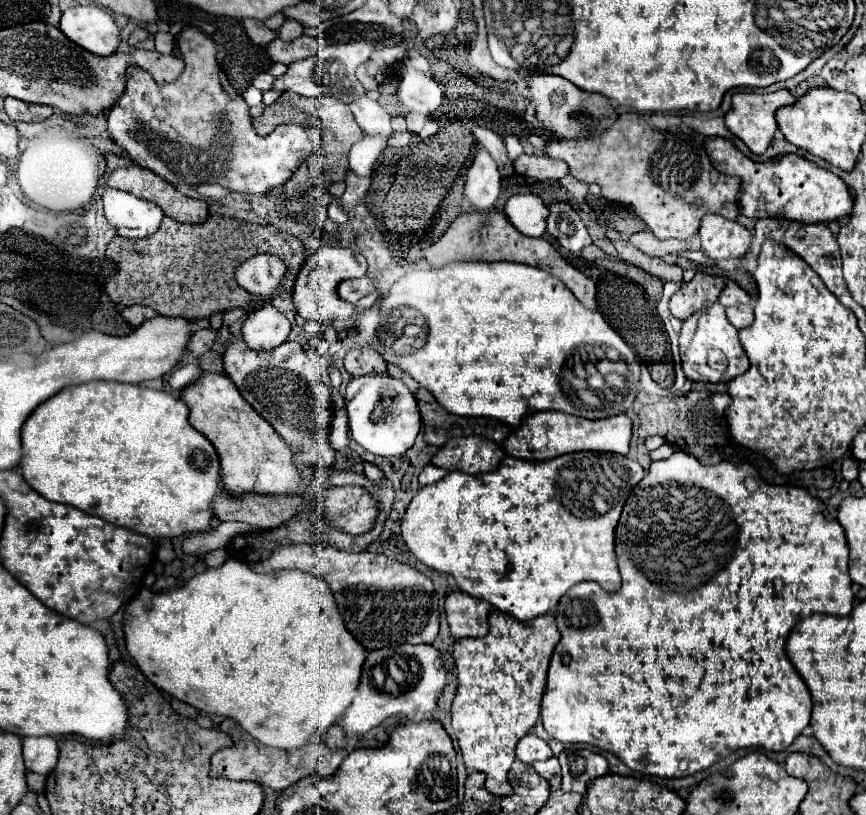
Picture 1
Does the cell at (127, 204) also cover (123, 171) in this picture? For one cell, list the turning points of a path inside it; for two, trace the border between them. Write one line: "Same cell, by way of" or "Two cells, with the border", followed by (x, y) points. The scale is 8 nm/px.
Two cells, with the border (112, 189), (125, 191), (140, 199), (155, 203), (162, 209), (165, 216)

